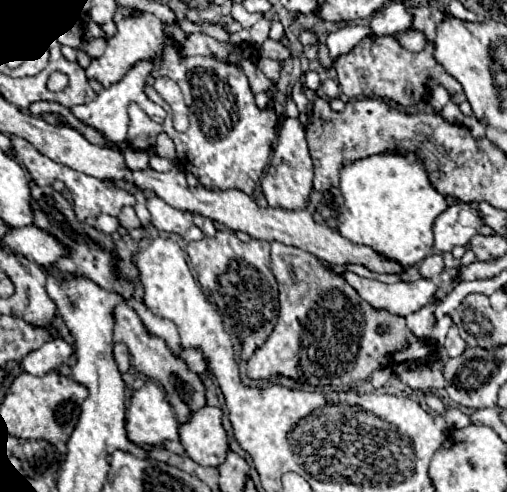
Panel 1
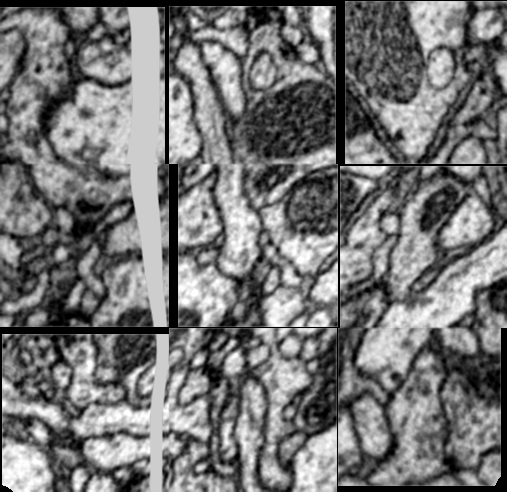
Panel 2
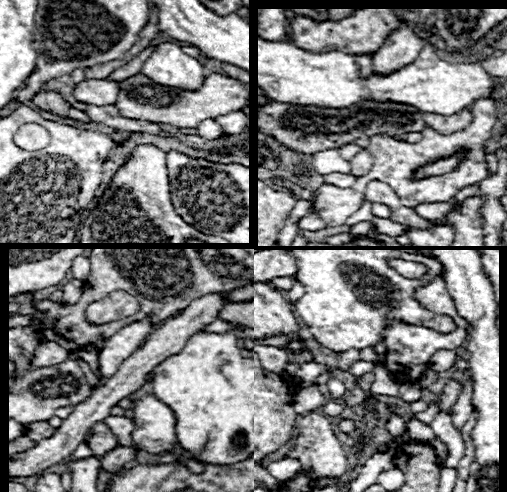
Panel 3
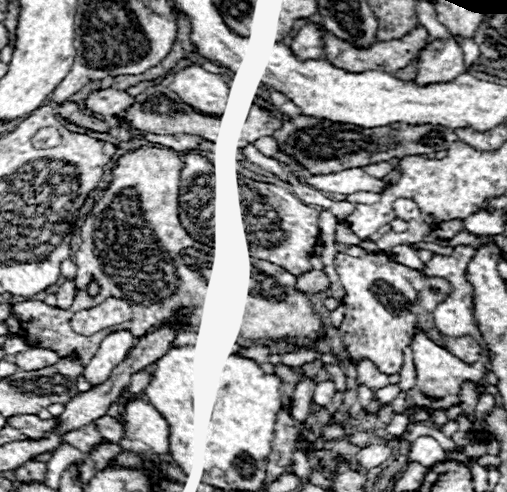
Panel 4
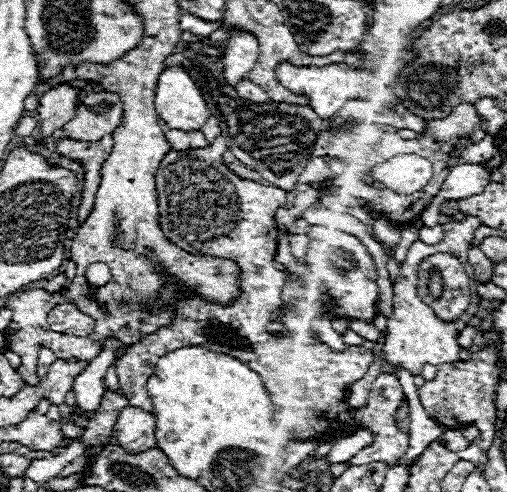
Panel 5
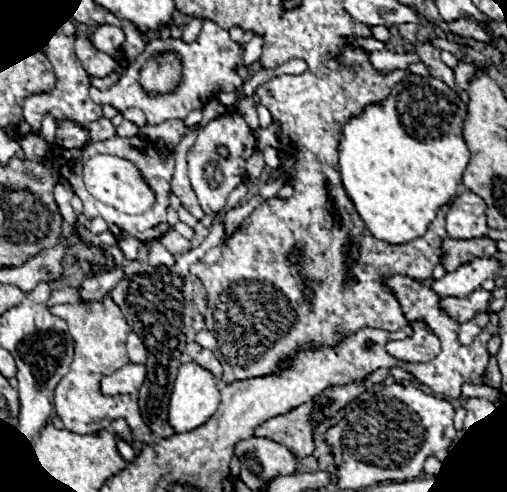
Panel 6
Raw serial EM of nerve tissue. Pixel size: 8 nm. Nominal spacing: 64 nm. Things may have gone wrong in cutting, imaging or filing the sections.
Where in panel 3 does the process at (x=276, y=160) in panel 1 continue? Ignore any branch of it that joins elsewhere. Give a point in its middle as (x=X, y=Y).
(x=262, y=312)

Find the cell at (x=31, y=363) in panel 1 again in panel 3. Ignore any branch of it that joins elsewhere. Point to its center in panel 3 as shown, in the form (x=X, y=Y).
(x=273, y=25)

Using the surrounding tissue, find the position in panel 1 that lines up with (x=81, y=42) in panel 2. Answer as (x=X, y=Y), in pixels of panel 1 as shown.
(x=484, y=218)

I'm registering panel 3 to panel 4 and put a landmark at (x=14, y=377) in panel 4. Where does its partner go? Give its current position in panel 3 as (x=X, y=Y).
(x=22, y=379)

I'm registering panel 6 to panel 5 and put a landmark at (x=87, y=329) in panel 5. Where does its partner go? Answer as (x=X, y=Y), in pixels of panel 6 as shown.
(x=420, y=318)

